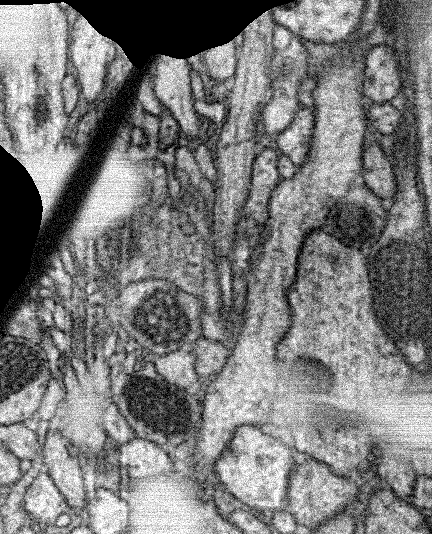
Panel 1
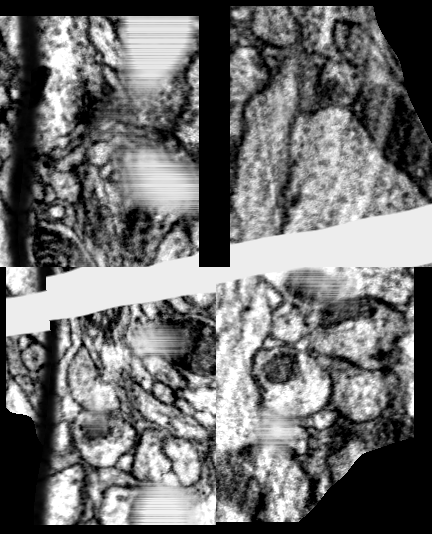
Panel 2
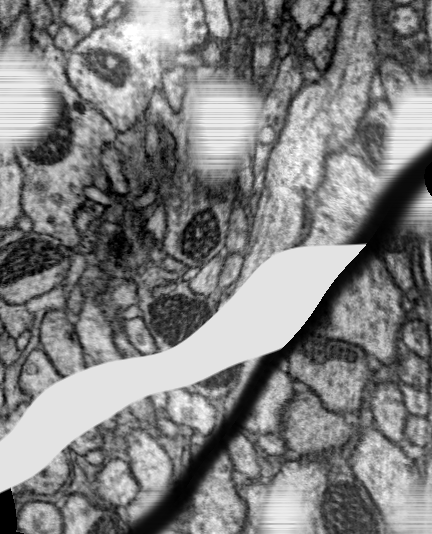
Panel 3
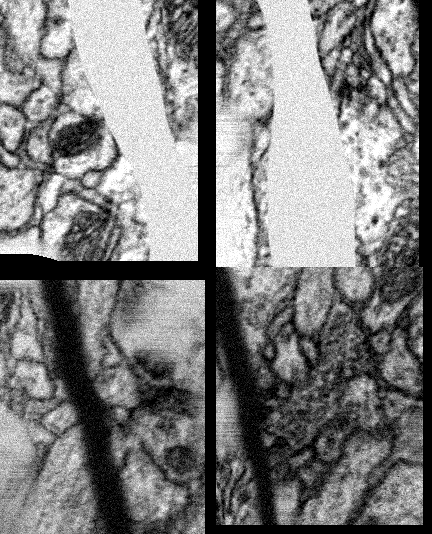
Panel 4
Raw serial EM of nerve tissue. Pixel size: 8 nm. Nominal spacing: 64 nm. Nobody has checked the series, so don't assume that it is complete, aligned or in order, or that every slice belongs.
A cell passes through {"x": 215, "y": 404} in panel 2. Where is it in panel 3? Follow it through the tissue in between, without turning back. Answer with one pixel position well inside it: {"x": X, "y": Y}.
{"x": 197, "y": 413}

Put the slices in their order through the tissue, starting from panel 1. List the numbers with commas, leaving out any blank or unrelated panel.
1, 3, 2, 4

